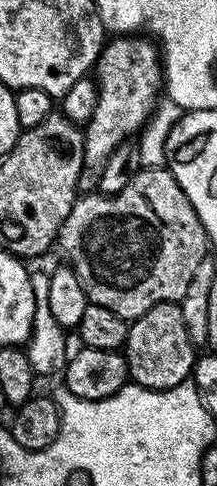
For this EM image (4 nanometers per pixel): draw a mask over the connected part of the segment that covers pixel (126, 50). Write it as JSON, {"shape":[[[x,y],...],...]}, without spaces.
{"shape":[[[137,34],[119,35],[103,46],[96,64],[98,100],[89,123],[85,124],[84,161],[79,188],[94,189],[108,157],[125,139],[137,136],[146,125],[164,87],[160,51],[149,38]]]}

